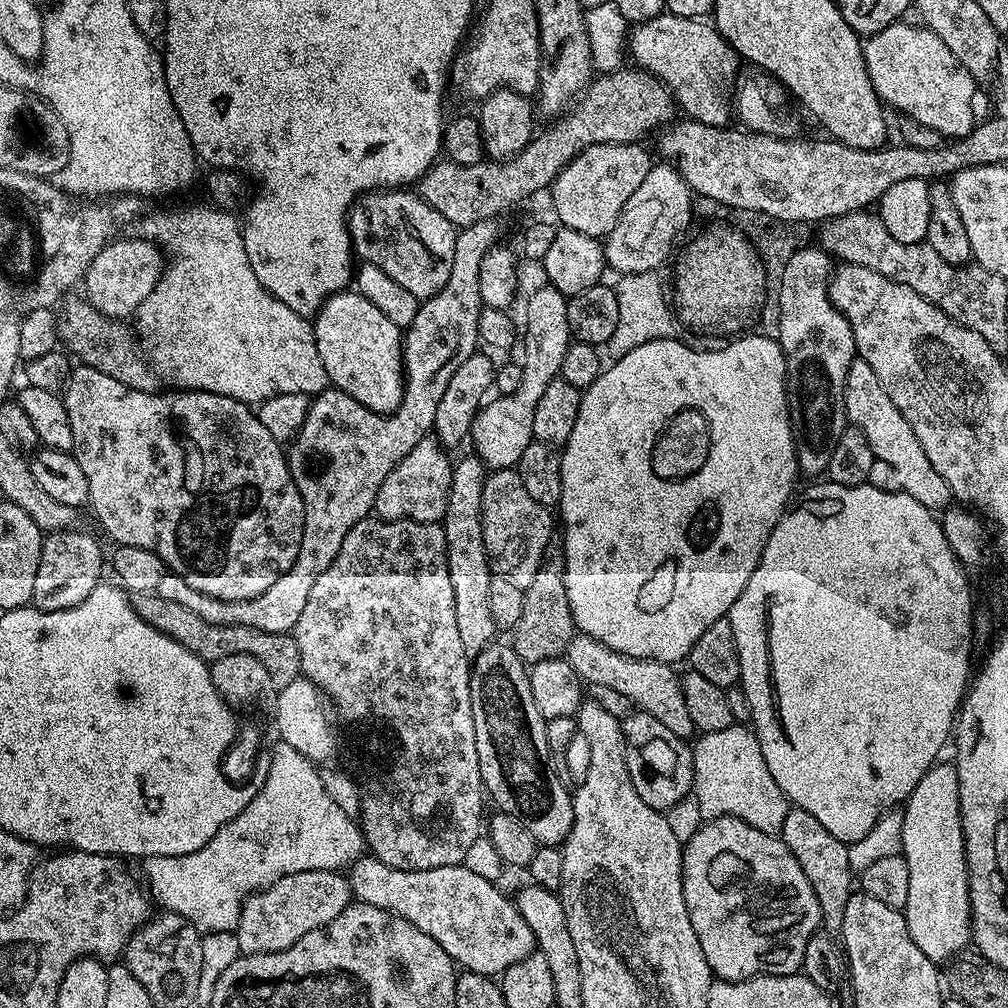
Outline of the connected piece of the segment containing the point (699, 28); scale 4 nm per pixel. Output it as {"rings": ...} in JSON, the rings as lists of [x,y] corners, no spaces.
{"rings":[[[665,10],[659,16],[635,25],[631,29],[626,48],[635,67],[655,76],[668,87],[679,111],[687,119],[697,120],[706,126],[723,128],[730,120],[730,88],[728,92],[727,80],[735,78],[736,71],[742,67],[742,61],[731,44],[724,41],[720,31],[711,23],[704,23],[708,22],[700,18],[691,20],[685,16],[673,16],[671,12]]]}

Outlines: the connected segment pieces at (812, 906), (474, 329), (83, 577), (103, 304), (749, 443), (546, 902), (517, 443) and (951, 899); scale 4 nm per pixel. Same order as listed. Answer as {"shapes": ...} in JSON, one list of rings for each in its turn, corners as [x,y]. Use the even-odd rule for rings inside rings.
{"shapes":[[[[732,816],[705,821],[694,836],[683,845],[684,861],[682,862],[682,886],[686,898],[686,910],[690,918],[690,926],[694,926],[694,934],[698,934],[698,946],[702,946],[702,954],[706,954],[706,962],[710,966],[713,977],[718,980],[749,980],[752,976],[791,976],[799,973],[804,967],[804,955],[806,954],[806,942],[810,942],[812,935],[821,931],[820,910],[818,898],[814,898],[814,890],[806,879],[806,874],[798,865],[786,846],[784,840],[778,836],[765,833],[752,827],[751,824]]],[[[483,220],[474,222],[468,228],[457,231],[454,242],[454,262],[450,266],[450,278],[446,278],[446,286],[438,290],[430,299],[423,301],[414,314],[414,322],[403,333],[402,347],[404,349],[404,397],[394,412],[387,414],[375,412],[362,402],[350,398],[350,394],[340,391],[339,388],[327,387],[320,395],[311,401],[311,408],[306,414],[305,421],[290,440],[286,448],[288,469],[302,494],[304,503],[304,529],[302,530],[302,542],[298,550],[298,558],[294,566],[274,586],[266,590],[266,594],[258,594],[258,598],[249,600],[223,600],[222,598],[210,598],[210,594],[202,594],[202,590],[194,590],[183,578],[171,574],[165,574],[162,582],[158,582],[155,593],[162,598],[170,598],[170,602],[178,602],[198,614],[205,622],[214,622],[214,626],[248,626],[253,630],[264,630],[266,634],[291,633],[302,615],[306,606],[306,598],[310,598],[310,590],[314,582],[338,558],[338,550],[342,550],[342,538],[350,534],[350,530],[359,520],[365,519],[375,509],[378,486],[386,482],[386,474],[418,446],[423,436],[433,431],[434,413],[438,411],[438,402],[442,402],[442,393],[446,391],[446,385],[450,378],[466,358],[470,358],[478,351],[480,335],[478,334],[478,318],[480,311],[485,308],[482,302],[482,290],[478,287],[478,270],[482,267],[482,258],[492,248],[497,247],[500,232],[496,229],[496,220]]],[[[79,527],[68,528],[64,532],[50,532],[44,537],[42,558],[38,562],[38,575],[34,577],[34,594],[31,607],[43,612],[70,610],[86,602],[90,590],[102,582],[100,563],[106,556],[100,553],[100,544],[88,532],[80,532]]],[[[135,238],[136,240],[113,239],[105,248],[98,250],[94,262],[86,270],[82,281],[83,295],[98,310],[110,320],[127,321],[135,317],[142,302],[164,272],[165,257],[151,240]]],[[[752,334],[741,335],[725,343],[728,344],[725,348],[716,348],[713,352],[699,352],[698,349],[683,344],[680,338],[646,342],[642,346],[634,346],[630,354],[613,359],[612,365],[609,368],[607,365],[601,371],[600,377],[591,386],[583,389],[574,430],[570,430],[570,438],[560,452],[562,494],[558,505],[558,520],[559,523],[560,520],[564,523],[562,531],[566,598],[570,602],[570,614],[572,621],[576,623],[576,632],[602,642],[602,646],[610,646],[610,650],[623,656],[657,660],[673,666],[679,665],[679,660],[687,661],[694,642],[698,642],[698,638],[702,638],[702,633],[714,626],[714,622],[725,619],[734,602],[738,602],[738,594],[746,590],[746,582],[750,582],[750,574],[754,574],[774,526],[778,526],[784,513],[789,511],[788,499],[791,498],[792,487],[796,484],[798,465],[796,438],[792,430],[792,420],[788,417],[786,358],[780,348],[779,339],[748,335]],[[684,408],[697,408],[708,419],[712,445],[699,472],[687,479],[663,480],[652,469],[652,451],[668,421]]],[[[528,882],[517,896],[514,896],[516,909],[526,918],[526,926],[536,939],[536,947],[550,965],[550,974],[554,974],[554,1006],[582,1006],[582,970],[578,970],[578,954],[574,950],[574,938],[570,938],[570,926],[566,926],[566,910],[562,910],[562,902],[556,892],[546,890],[542,886]]],[[[543,286],[536,288],[528,296],[528,305],[524,308],[524,324],[522,320],[522,348],[524,344],[524,357],[522,363],[522,386],[514,390],[509,396],[497,395],[496,400],[489,399],[477,412],[472,422],[470,444],[473,444],[475,455],[484,463],[485,469],[516,468],[519,465],[522,454],[526,454],[526,446],[534,442],[534,409],[538,407],[546,386],[554,382],[560,375],[562,358],[566,358],[566,350],[572,345],[572,331],[570,322],[566,322],[566,306],[568,297],[563,296],[556,288]]],[[[955,763],[933,764],[908,795],[902,811],[900,850],[906,858],[906,866],[910,866],[910,891],[902,911],[910,938],[914,938],[918,950],[940,966],[965,951],[972,938],[968,863]]]]}

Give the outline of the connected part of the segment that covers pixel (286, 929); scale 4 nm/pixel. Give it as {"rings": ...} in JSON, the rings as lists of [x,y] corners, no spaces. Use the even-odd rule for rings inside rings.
{"rings":[[[302,870],[298,874],[286,874],[269,888],[247,896],[240,908],[234,935],[244,954],[286,950],[294,946],[298,938],[310,934],[310,930],[318,930],[334,922],[334,918],[338,918],[338,914],[342,914],[353,900],[347,875],[339,871]]]}

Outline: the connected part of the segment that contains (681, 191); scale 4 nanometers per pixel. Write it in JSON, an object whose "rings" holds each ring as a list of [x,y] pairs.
{"rings":[[[667,162],[653,163],[642,186],[634,190],[630,202],[622,210],[614,230],[603,241],[607,267],[616,274],[656,272],[659,264],[672,252],[676,235],[692,220],[692,187],[676,167]]]}

